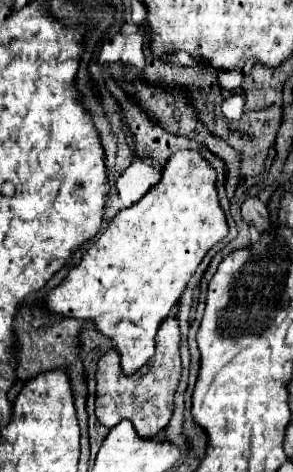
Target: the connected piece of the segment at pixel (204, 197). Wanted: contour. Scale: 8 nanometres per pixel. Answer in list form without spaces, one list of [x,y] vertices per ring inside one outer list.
[[[176,151],[162,167],[162,179],[152,185],[138,203],[120,211],[106,225],[102,235],[84,253],[80,265],[74,267],[68,277],[44,297],[40,309],[30,307],[34,317],[30,325],[40,329],[60,323],[62,319],[84,319],[92,323],[98,333],[112,341],[112,347],[120,355],[122,373],[134,375],[154,355],[154,337],[158,325],[178,303],[202,257],[226,235],[228,225],[216,195],[216,171],[196,151]]]

